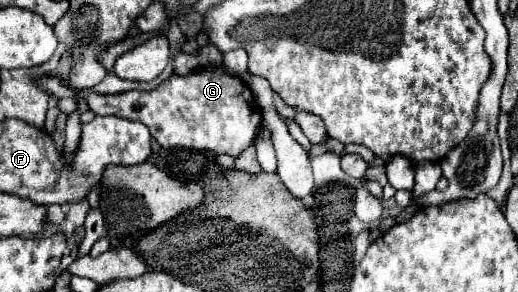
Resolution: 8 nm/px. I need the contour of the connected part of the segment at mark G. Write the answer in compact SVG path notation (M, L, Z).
M224 67L202 69L188 73L184 77L172 75L162 81L154 91L128 91L118 95L100 95L96 91L70 91L58 77L46 77L40 81L50 95L60 99L84 95L90 109L96 115L116 115L130 121L140 121L150 129L150 135L160 143L160 147L186 147L196 151L212 151L216 155L226 153L238 157L246 147L250 147L260 131L262 115L260 107L248 89L248 85L236 77L228 75Z

